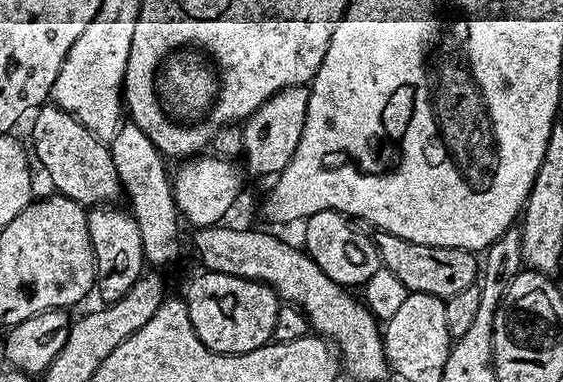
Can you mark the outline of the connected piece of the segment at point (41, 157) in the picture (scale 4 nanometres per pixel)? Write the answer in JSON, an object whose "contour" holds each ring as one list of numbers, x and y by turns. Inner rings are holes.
{"contour":[[45,105,35,112,36,120,32,123,32,147,34,159,44,166,44,171,48,174,48,179,53,183,55,190,64,195,70,201,81,203,85,209,111,204,121,198,122,188,118,169,114,169,114,161,109,144,103,139,99,139,86,125,82,125,70,113,66,113,55,105]]}

